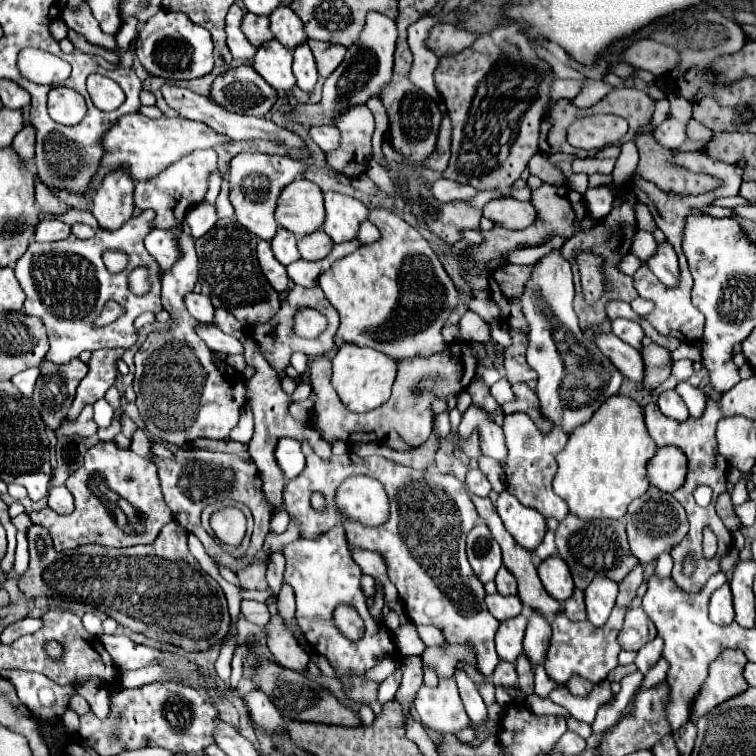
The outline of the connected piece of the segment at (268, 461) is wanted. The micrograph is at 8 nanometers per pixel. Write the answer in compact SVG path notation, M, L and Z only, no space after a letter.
M242 335L240 341L242 341L242 345L244 345L244 359L246 359L246 363L250 363L250 365L256 369L256 375L246 381L248 405L250 405L252 411L254 411L254 423L256 423L254 437L252 437L252 441L248 443L248 453L250 453L250 457L254 459L254 463L258 465L264 497L266 497L266 501L270 503L272 513L278 513L278 511L284 509L282 491L284 491L284 485L286 485L286 479L284 479L284 475L282 475L282 469L278 467L276 457L274 457L278 440L281 437L291 437L299 441L305 439L310 443L313 451L324 460L329 459L332 455L331 445L322 439L316 430L308 427L308 425L304 425L304 423L300 423L300 421L296 421L296 419L292 419L292 415L289 413L291 399L289 395L282 391L278 373L270 367L270 363L268 363L268 361L264 359L264 355L260 353L258 345L256 345L248 335Z

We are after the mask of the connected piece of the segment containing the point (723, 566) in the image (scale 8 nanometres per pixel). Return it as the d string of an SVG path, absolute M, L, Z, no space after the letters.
M730 549L726 555L720 557L720 571L724 571L724 573L732 571L736 561L738 561L738 549Z

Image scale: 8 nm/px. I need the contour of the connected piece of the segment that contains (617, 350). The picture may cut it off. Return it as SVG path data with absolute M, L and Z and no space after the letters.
M594 333L592 339L600 347L600 351L608 355L610 361L624 373L626 379L634 383L642 381L644 363L642 363L642 355L638 349L630 347L628 343L618 339L614 333Z

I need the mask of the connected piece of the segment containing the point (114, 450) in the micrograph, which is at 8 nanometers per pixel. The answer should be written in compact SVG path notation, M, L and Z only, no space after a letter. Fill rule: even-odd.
M114 441L96 443L86 451L84 465L78 467L68 479L66 487L74 495L74 511L70 515L57 515L49 507L32 511L32 523L44 525L54 541L56 551L76 549L86 543L98 543L106 547L130 547L130 545L148 545L154 543L160 529L172 519L170 507L164 503L160 491L160 479L156 465L148 459L136 455L130 449L120 449ZM116 501L128 501L140 515L138 523L118 525Z

